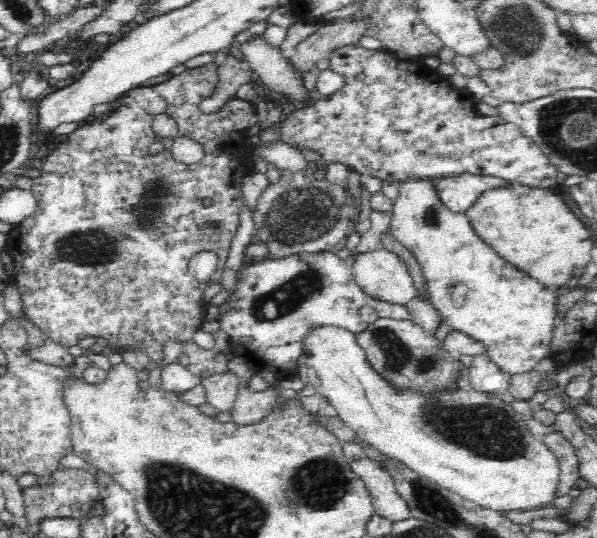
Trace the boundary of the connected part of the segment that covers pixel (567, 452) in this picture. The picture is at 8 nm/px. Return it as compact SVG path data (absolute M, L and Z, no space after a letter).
M560 432L546 434L541 439L543 444L552 452L555 459L557 459L557 467L559 468L554 499L564 497L579 478L579 467L574 448L571 447L571 443Z

